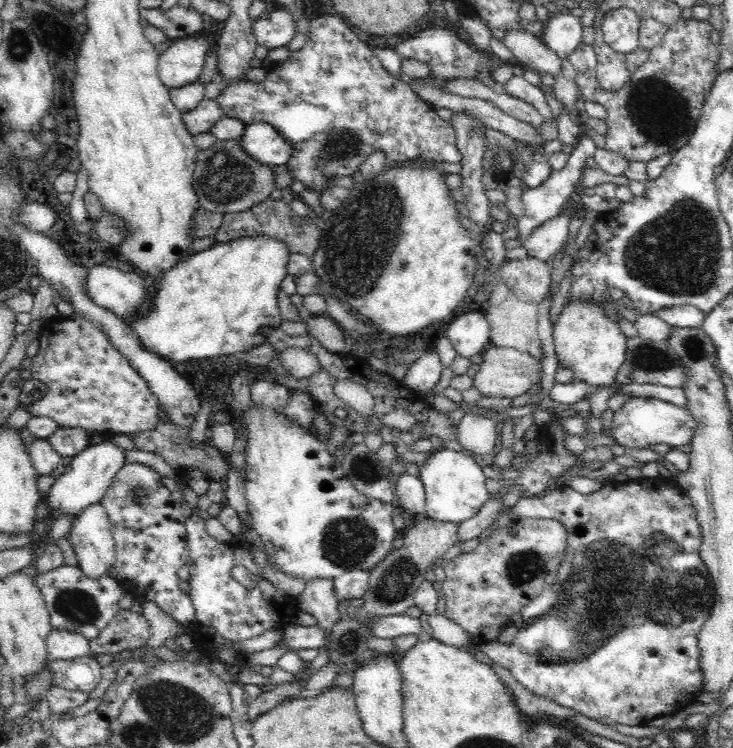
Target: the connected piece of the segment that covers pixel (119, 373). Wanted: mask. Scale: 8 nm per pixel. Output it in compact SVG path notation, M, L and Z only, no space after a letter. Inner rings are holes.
M72 314L55 317L46 322L39 334L39 353L33 358L31 372L33 378L42 381L48 392L41 400L28 408L35 417L47 416L64 428L84 428L92 434L108 432L109 435L146 432L156 428L160 420L160 405L153 397L146 382L130 367L126 358L108 343L105 334L85 318Z

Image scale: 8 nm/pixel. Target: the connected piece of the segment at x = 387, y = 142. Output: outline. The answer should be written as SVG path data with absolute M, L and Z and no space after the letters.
M322 15L309 23L308 44L298 52L292 52L286 60L276 63L270 72L266 72L263 81L236 78L220 91L217 98L224 115L237 118L246 125L258 121L267 122L291 144L293 153L285 165L295 180L300 180L308 190L323 192L326 182L338 176L351 176L358 171L360 164L372 152L383 152L386 164L412 160L418 156L448 164L461 162L463 156L457 147L451 121L442 119L413 90L404 88L400 79L388 76L373 48L360 41L357 34L350 31L350 25L340 16L334 15Z

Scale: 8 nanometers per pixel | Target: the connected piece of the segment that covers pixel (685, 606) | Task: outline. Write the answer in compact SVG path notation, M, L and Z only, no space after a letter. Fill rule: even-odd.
M641 476L628 483L608 483L600 490L588 492L588 494L572 490L572 487L568 485L563 485L543 497L517 497L517 503L513 506L512 520L517 521L524 517L537 518L538 516L559 520L567 531L567 547L564 550L562 560L560 560L558 570L556 570L557 575L552 586L540 592L528 606L521 610L524 623L519 628L513 641L510 644L500 643L498 640L490 643L479 642L480 650L488 654L494 662L509 670L524 688L528 688L536 696L542 696L542 698L553 700L560 706L572 708L579 714L583 714L603 725L647 725L656 716L662 716L662 714L674 716L676 713L683 711L697 702L698 697L703 693L700 688L700 669L698 669L697 634L709 617L711 606L715 601L716 589L700 556L703 540L700 523L695 508L692 508L693 504L690 504L691 498L686 493L683 494L682 490L674 487L674 485L656 484L652 480L646 480L646 482L648 484L644 484L643 476Z

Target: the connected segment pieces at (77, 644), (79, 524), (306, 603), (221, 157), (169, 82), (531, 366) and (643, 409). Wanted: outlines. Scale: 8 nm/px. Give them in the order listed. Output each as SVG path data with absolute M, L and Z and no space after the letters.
M52 629L46 646L47 660L72 660L89 654L90 640L79 632Z
M100 502L89 504L82 512L78 512L69 522L65 540L70 543L74 555L76 555L80 570L88 578L102 578L106 570L113 566L115 558L114 536L109 516Z
M312 578L306 582L305 590L294 598L298 610L308 612L318 620L317 625L330 637L336 619L341 616L332 578Z
M241 139L216 141L210 148L199 149L193 172L193 184L199 205L207 211L242 212L266 200L277 188L275 167L252 158L241 145Z
M192 34L175 39L173 44L159 56L157 73L161 81L170 88L180 88L194 83L202 74L202 66L208 56L208 37Z
M487 346L485 352L481 354L482 361L479 364L480 369L473 379L474 388L478 389L484 397L504 397L518 398L524 395L533 384L539 380L539 371L541 365L534 355L528 350L520 352L516 348L508 348L506 346Z
M632 397L613 415L613 422L609 435L614 443L627 450L650 448L656 444L670 444L670 446L684 446L690 444L697 429L697 422L687 408L680 408L667 401L655 397Z

